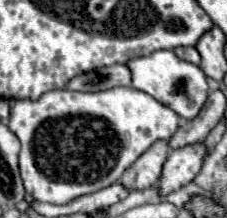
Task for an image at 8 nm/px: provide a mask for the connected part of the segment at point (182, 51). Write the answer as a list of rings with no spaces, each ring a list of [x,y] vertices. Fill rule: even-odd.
[[[177,47],[177,49],[173,49],[173,53],[179,59],[183,59],[183,61],[189,61],[193,65],[199,65],[199,53],[197,53],[195,47]]]

